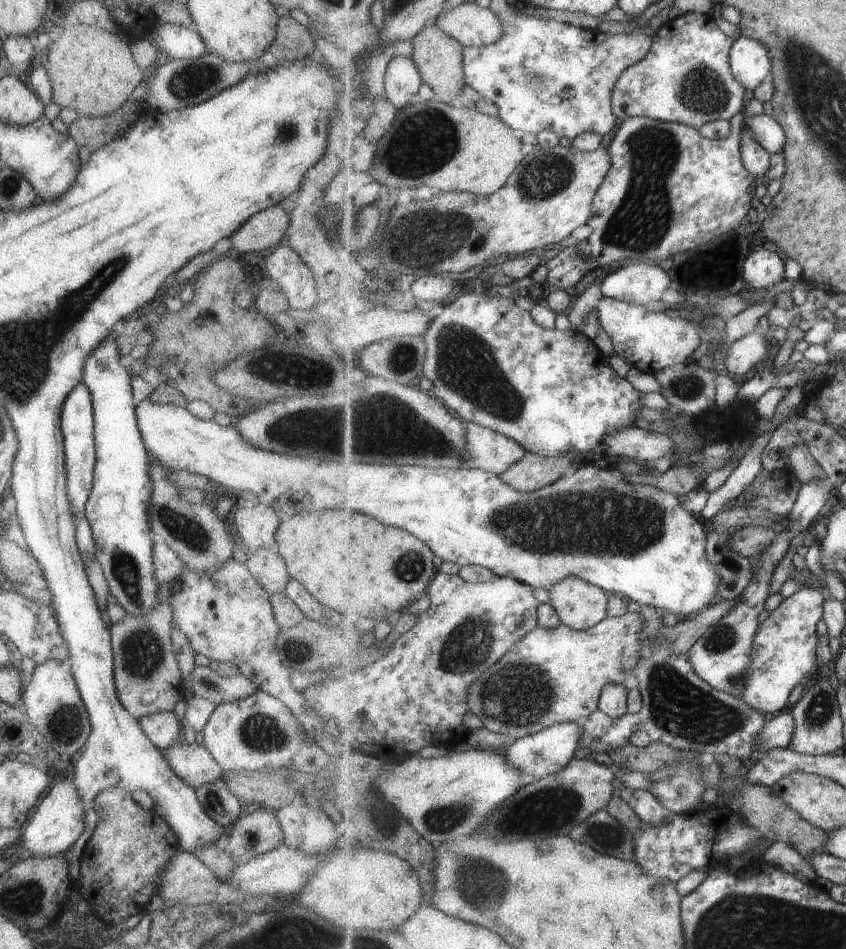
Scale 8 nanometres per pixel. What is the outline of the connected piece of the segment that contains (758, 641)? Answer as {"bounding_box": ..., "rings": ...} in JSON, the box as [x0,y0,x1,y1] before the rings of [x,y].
{"bounding_box":[743,588,826,716],"rings":[[[803,588],[782,600],[775,610],[760,624],[753,643],[751,670],[743,701],[768,716],[781,713],[789,702],[791,690],[803,684],[808,688],[811,674],[817,672],[817,622],[824,620],[826,600],[821,590]]]}

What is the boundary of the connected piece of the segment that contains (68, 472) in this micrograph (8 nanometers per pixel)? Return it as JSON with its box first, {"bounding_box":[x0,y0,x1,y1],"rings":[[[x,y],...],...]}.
{"bounding_box":[60,381,95,558],"rings":[[[82,381],[77,382],[71,392],[67,393],[60,410],[60,430],[63,438],[65,462],[65,492],[71,504],[71,514],[75,520],[75,542],[81,558],[93,558],[94,540],[88,520],[85,518],[84,506],[92,487],[92,470],[95,464],[95,444],[93,438],[93,410],[89,389]]]}

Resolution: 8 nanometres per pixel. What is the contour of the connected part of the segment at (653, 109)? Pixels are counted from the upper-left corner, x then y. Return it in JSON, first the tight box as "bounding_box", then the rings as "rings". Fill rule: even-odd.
{"bounding_box":[612,12,746,129],"rings":[[[698,12],[682,13],[680,17],[664,22],[653,37],[649,54],[627,68],[615,85],[612,105],[620,122],[631,117],[649,117],[698,129],[716,120],[731,121],[743,110],[746,88],[739,84],[731,68],[730,54],[735,41],[717,26],[712,16]]]}

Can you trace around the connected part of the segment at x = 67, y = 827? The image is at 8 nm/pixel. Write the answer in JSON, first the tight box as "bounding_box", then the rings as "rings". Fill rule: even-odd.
{"bounding_box":[20,778,83,857],"rings":[[[65,778],[51,785],[49,792],[41,798],[38,807],[31,814],[31,818],[20,828],[20,843],[26,853],[35,857],[62,855],[71,848],[83,830],[83,804],[79,800],[75,784],[71,779]]]}

